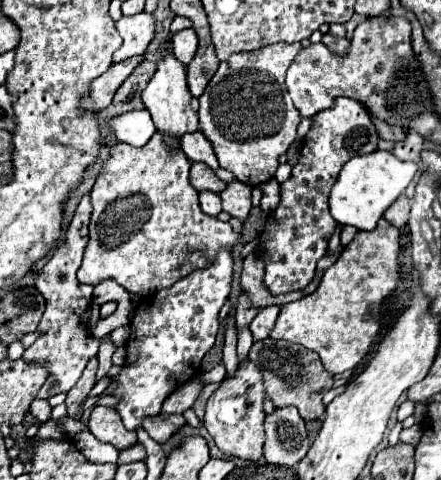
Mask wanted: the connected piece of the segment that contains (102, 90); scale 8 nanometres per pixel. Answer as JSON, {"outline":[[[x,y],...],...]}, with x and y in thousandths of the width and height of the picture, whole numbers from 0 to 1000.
{"outline":[[[329,113],[324,117],[302,117],[302,121],[288,121],[279,129],[265,129],[256,133],[238,154],[229,154],[211,175],[206,175],[206,204],[197,213],[188,213],[193,225],[206,225],[206,229],[234,229],[252,217],[256,208],[256,196],[265,192],[265,183],[283,171],[283,163],[324,129]]]}

